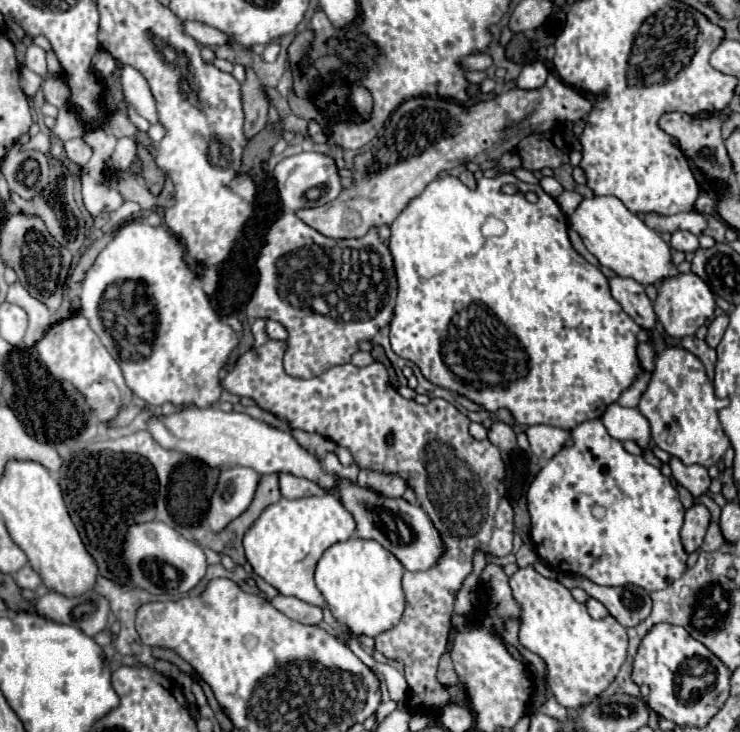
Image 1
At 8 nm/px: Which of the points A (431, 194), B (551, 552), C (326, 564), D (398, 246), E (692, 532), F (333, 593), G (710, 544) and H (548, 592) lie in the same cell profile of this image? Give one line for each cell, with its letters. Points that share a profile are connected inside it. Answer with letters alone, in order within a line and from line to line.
A D
B
C F
E
G
H

